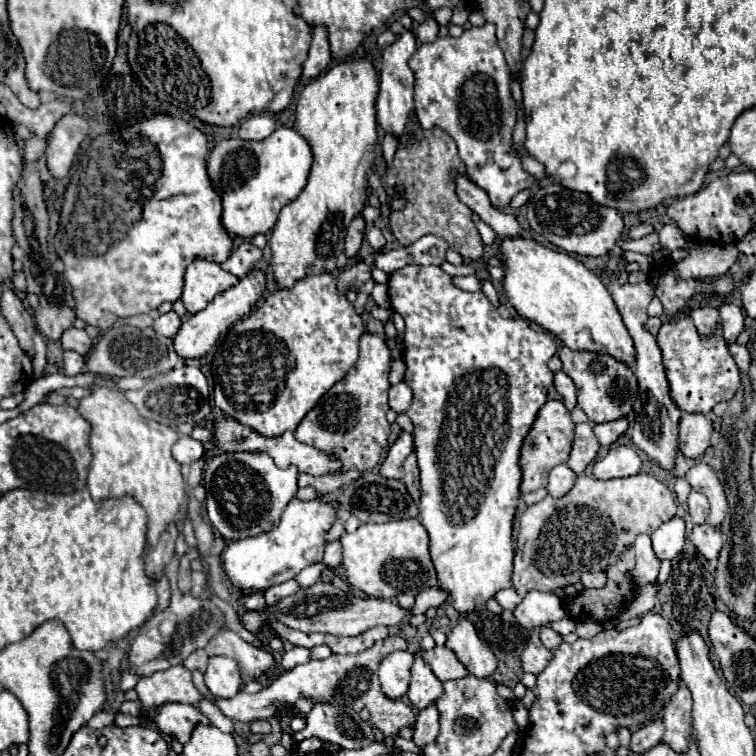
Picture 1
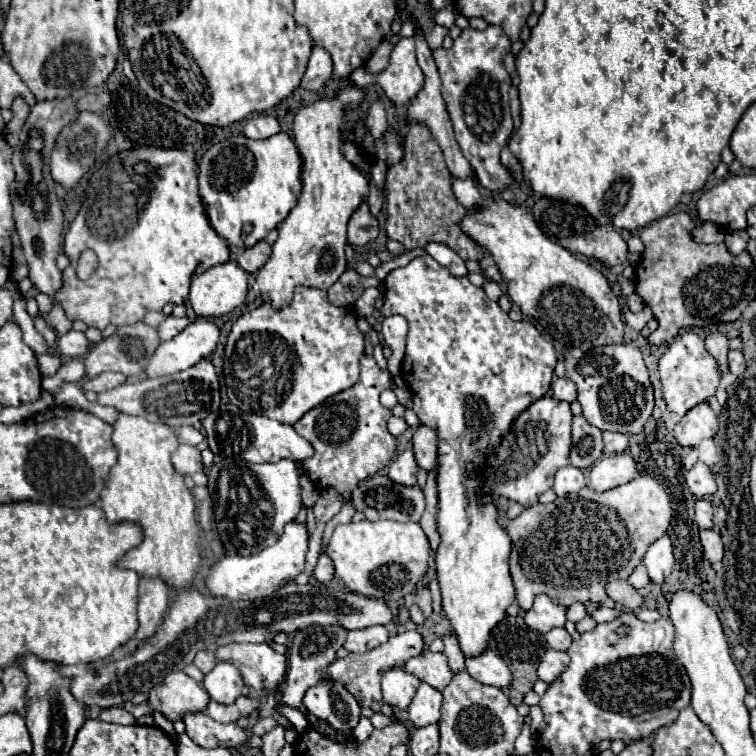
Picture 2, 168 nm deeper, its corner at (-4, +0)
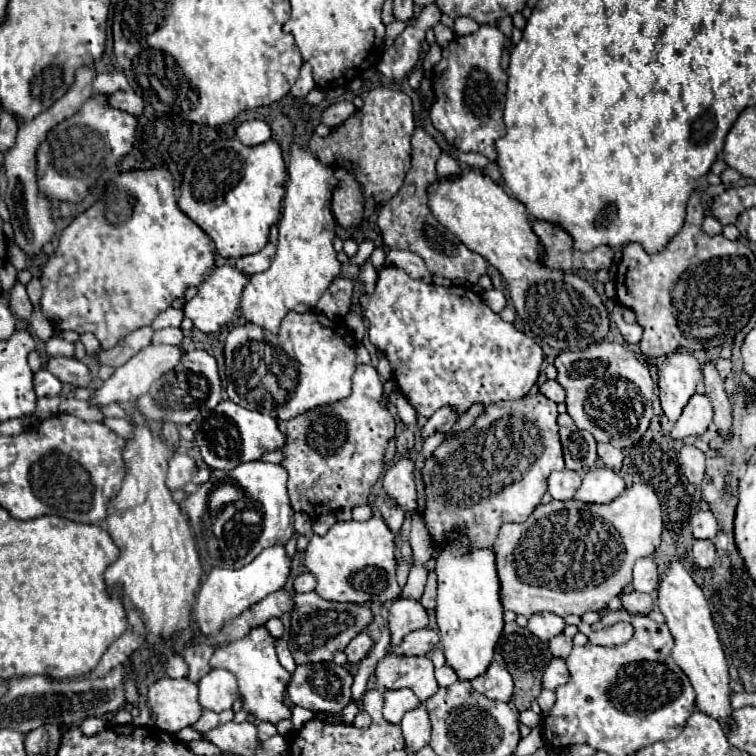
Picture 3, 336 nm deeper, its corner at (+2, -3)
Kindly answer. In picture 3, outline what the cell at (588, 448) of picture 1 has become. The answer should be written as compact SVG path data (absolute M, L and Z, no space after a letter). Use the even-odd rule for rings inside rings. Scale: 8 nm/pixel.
M563 413L557 419L559 423L559 435L561 435L561 445L563 445L563 457L565 457L565 467L573 471L585 471L595 465L597 461L597 451L595 451L595 439L589 431L577 429L573 419Z

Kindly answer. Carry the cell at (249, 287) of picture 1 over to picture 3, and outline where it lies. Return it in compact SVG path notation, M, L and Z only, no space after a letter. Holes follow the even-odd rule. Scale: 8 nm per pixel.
M149 345L145 349L141 349L133 359L129 359L125 365L117 367L113 371L113 375L101 383L99 389L93 391L93 395L89 397L89 401L93 405L107 405L107 403L131 403L135 401L139 395L143 395L145 391L149 391L149 387L167 371L171 371L173 367L177 367L177 363L181 363L185 351L181 345L173 347L173 345Z

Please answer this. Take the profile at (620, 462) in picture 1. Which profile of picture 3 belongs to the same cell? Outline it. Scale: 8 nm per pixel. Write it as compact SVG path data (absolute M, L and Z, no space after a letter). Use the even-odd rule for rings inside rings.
M607 467L589 469L583 477L583 483L575 495L575 499L585 503L609 503L625 489L623 475L617 471L609 471Z

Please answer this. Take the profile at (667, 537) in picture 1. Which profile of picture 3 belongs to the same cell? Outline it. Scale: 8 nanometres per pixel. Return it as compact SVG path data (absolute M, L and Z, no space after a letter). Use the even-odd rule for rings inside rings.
M653 555L641 557L635 563L633 585L635 585L635 591L641 591L641 593L653 593L657 589L657 585L659 585L659 569L657 569L657 561L655 561Z

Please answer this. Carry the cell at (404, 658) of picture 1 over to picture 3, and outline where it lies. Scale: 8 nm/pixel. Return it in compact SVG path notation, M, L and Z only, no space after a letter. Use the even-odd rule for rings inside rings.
M397 689L397 691L385 691L385 707L383 707L383 717L389 723L401 723L403 715L409 709L415 709L421 701L417 699L417 695L413 695L413 691L409 689Z

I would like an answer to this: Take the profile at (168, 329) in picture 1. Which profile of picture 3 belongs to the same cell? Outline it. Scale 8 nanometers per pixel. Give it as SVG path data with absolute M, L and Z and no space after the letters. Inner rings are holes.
M165 327L155 331L153 343L167 343L167 345L179 345L183 341L183 331L179 327Z

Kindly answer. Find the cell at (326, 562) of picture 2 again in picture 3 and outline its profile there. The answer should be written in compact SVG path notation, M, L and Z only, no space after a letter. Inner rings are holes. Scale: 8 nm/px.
M301 573L295 579L295 591L313 591L317 585L317 579L311 573Z

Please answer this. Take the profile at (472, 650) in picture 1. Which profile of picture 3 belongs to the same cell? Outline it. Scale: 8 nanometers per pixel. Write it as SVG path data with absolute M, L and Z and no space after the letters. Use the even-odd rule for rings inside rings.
M491 663L483 675L471 679L471 685L489 699L509 701L513 695L513 679L509 671L505 671L505 667L499 667L497 663Z

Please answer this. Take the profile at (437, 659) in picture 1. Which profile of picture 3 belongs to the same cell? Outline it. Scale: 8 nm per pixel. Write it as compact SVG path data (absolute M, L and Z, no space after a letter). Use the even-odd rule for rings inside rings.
M387 655L375 667L375 677L381 689L409 687L421 703L437 693L439 685L435 679L433 663L427 655L423 657L395 657Z

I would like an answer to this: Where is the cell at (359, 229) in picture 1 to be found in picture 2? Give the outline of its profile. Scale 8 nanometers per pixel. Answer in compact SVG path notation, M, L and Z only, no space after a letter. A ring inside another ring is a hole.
M361 202L361 206L353 212L349 226L347 226L347 240L353 246L365 246L367 242L377 238L377 218L371 216L367 202Z

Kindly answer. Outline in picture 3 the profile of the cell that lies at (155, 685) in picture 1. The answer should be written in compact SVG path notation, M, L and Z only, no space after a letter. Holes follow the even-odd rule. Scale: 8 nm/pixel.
M163 677L155 681L147 693L147 705L155 715L155 725L171 735L193 725L203 711L197 699L197 685L189 679Z

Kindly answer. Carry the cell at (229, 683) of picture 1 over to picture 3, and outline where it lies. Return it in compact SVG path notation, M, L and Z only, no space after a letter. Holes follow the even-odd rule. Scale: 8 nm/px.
M211 669L199 683L199 703L203 709L221 713L231 709L233 701L237 699L237 679L233 673L225 669Z

